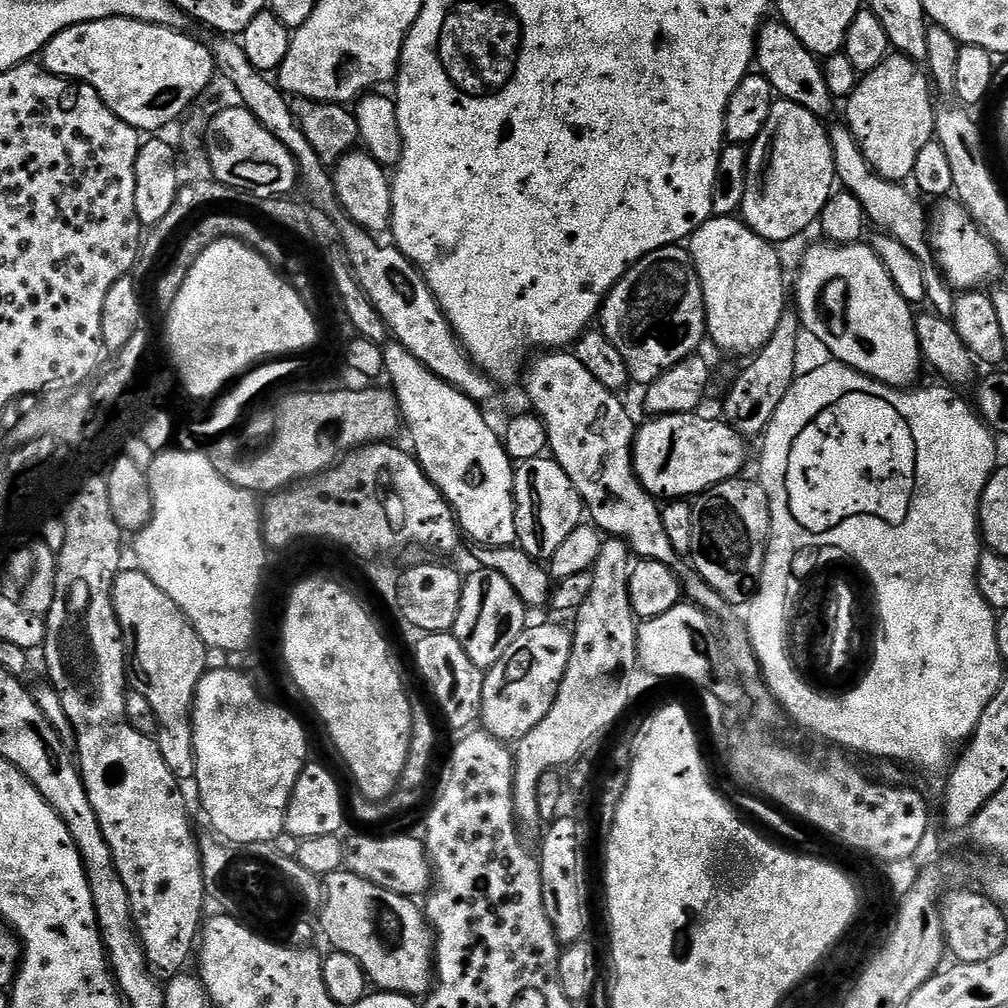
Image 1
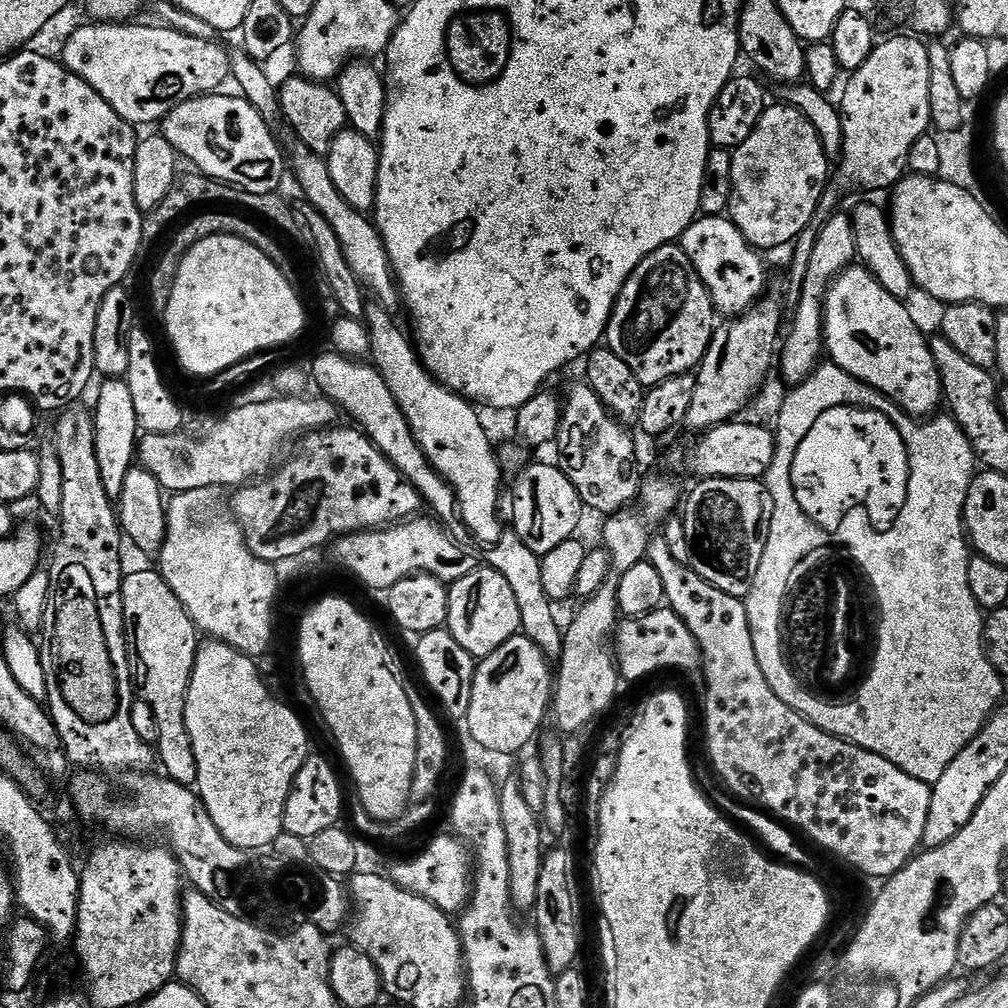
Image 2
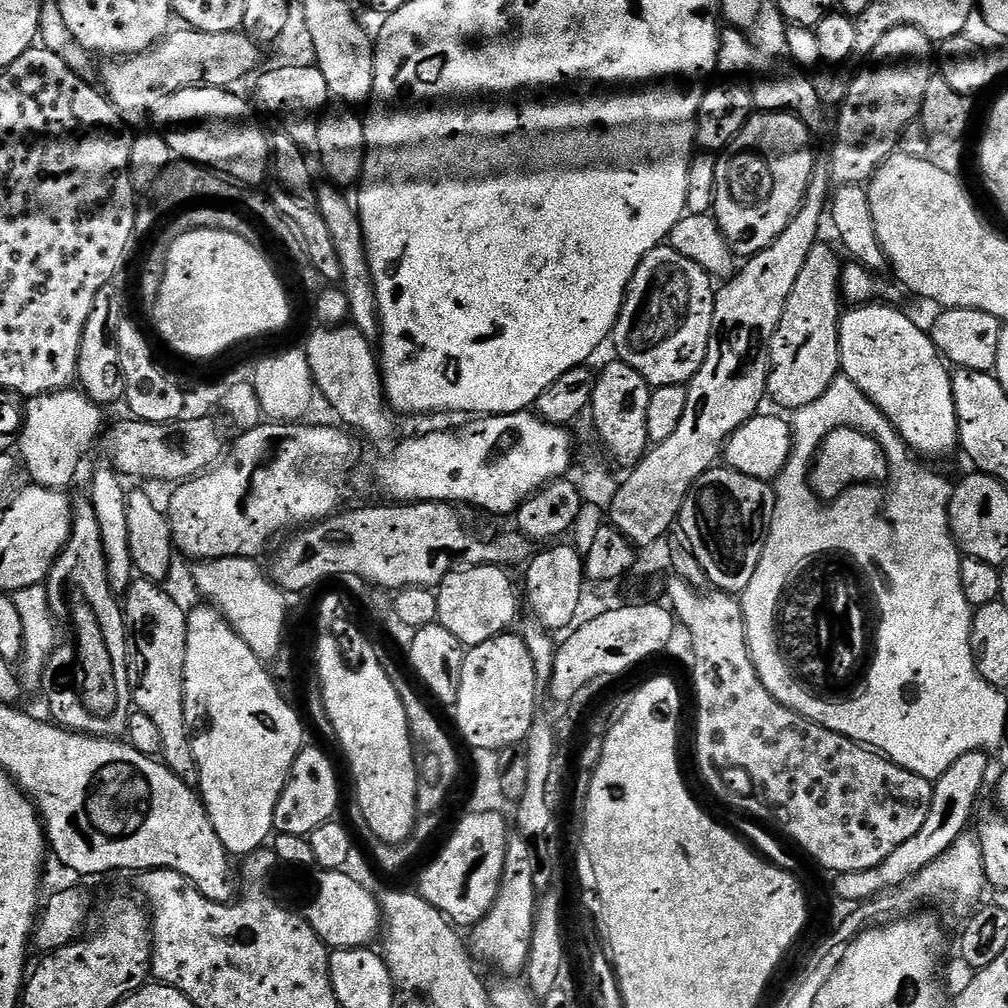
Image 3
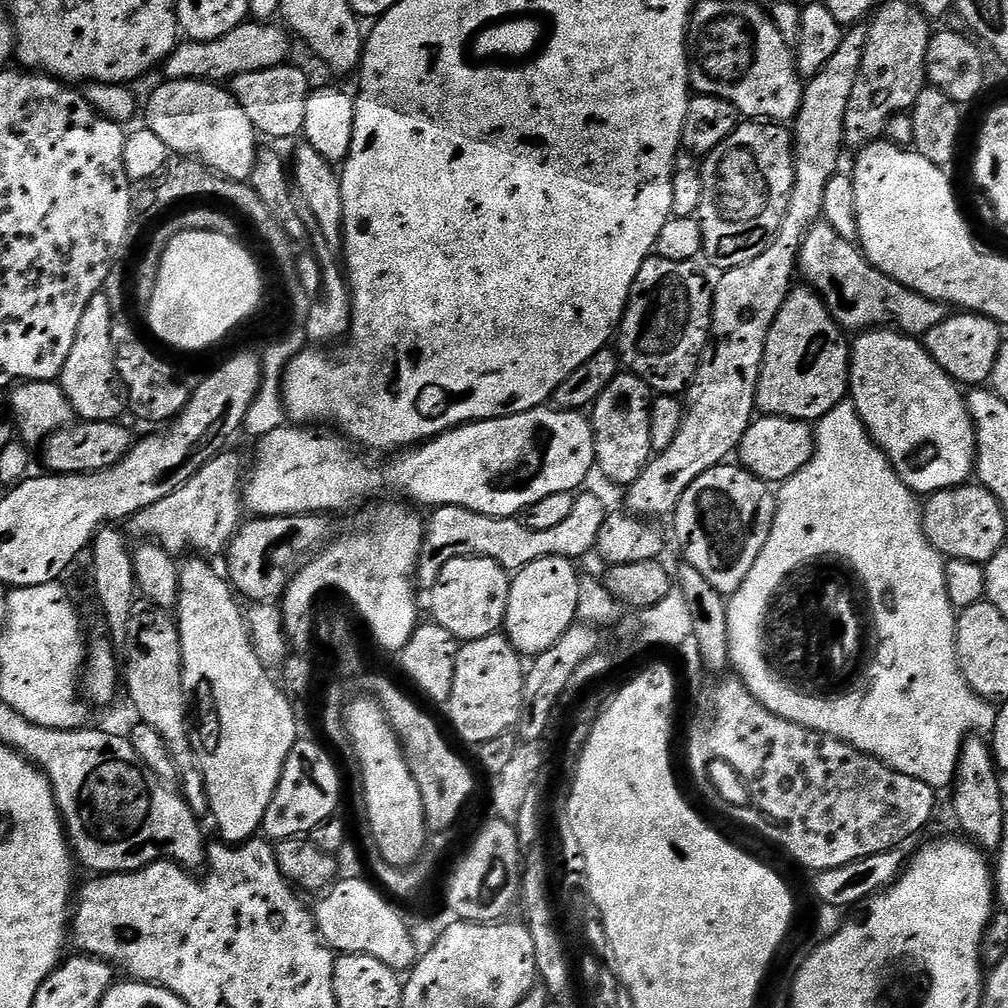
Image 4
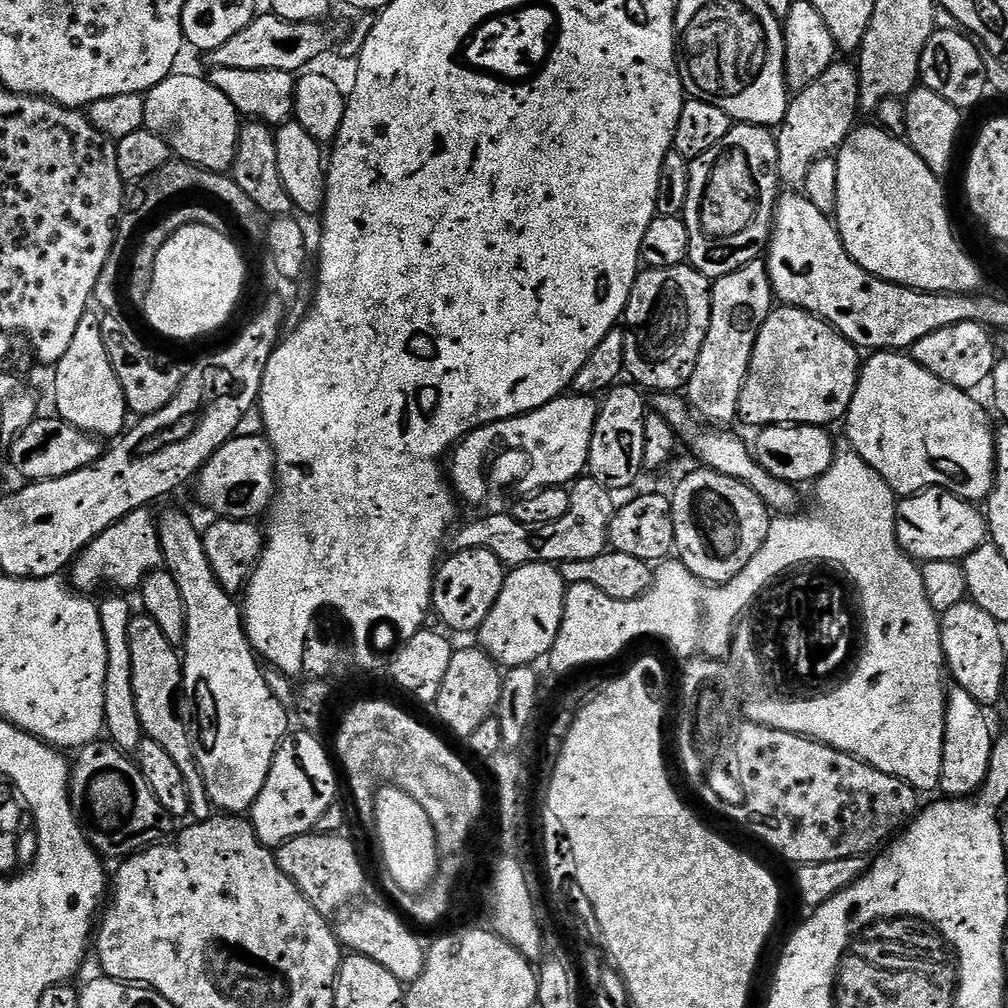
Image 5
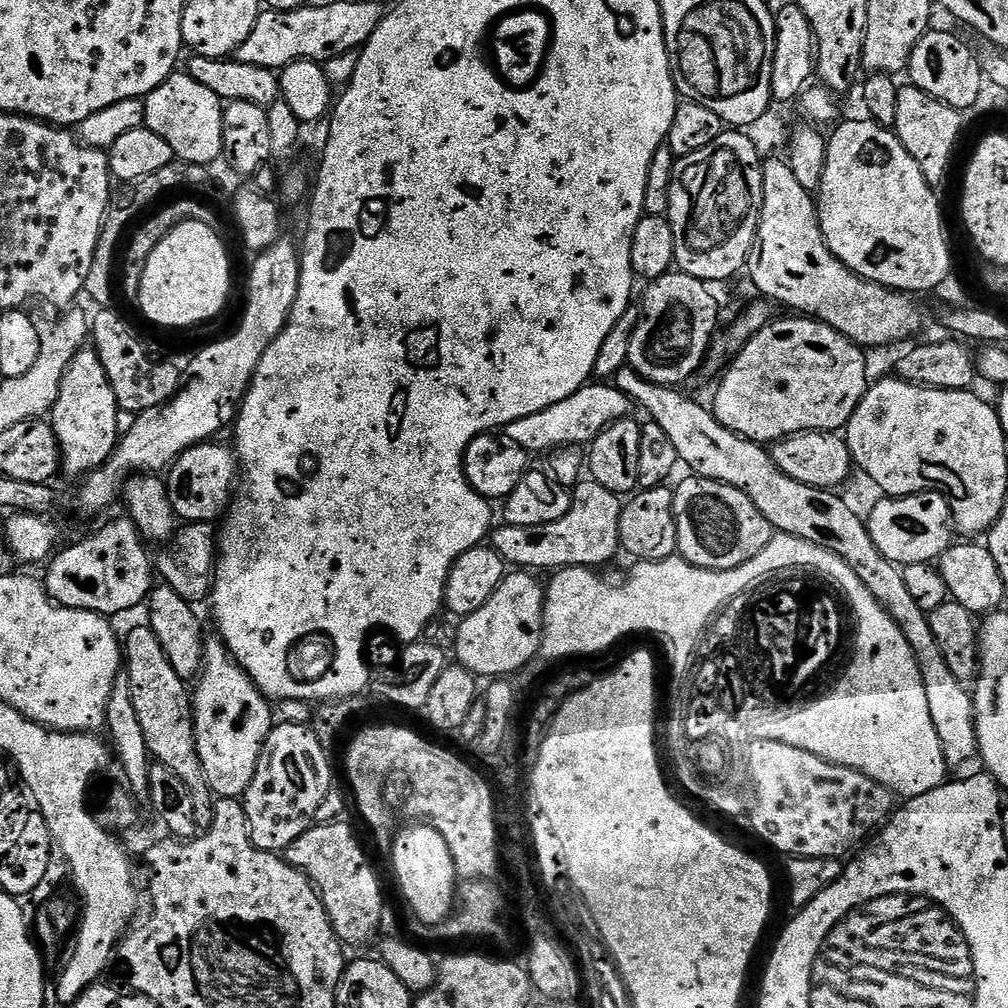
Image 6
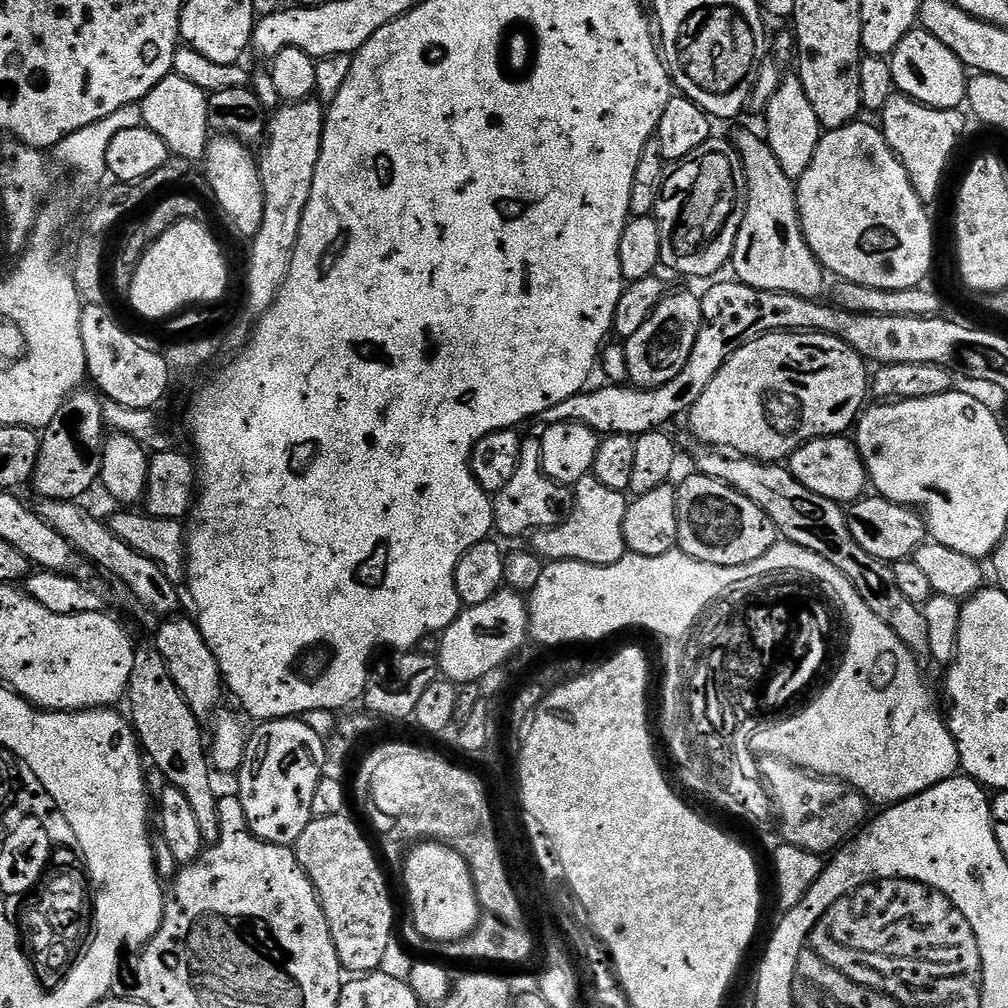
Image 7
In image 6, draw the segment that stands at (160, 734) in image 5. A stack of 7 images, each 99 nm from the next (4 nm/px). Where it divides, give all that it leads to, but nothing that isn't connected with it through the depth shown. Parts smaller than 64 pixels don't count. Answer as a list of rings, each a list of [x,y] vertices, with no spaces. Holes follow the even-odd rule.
[[[140,622],[137,628],[130,629],[128,637],[123,637],[122,664],[129,678],[130,696],[133,698],[135,713],[138,714],[139,725],[142,726],[143,737],[146,738],[149,757],[155,763],[174,770],[174,774],[182,778],[182,783],[190,789],[190,794],[194,797],[194,822],[197,829],[208,828],[214,822],[214,793],[206,782],[202,758],[198,754],[189,685],[182,678],[178,678],[174,666],[170,666],[170,658],[166,658],[166,650],[162,650],[162,642],[158,642],[158,634],[154,634],[154,630],[144,622]]]

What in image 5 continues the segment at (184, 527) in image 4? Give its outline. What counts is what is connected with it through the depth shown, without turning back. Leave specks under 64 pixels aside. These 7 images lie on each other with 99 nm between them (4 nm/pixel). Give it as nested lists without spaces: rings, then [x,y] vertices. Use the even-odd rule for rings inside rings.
[[[147,507],[134,510],[126,518],[114,522],[100,536],[95,536],[87,548],[76,557],[71,565],[70,583],[81,594],[96,594],[103,584],[117,584],[121,593],[139,589],[149,572],[158,572],[164,568],[164,555],[158,530],[157,517],[151,516]]]

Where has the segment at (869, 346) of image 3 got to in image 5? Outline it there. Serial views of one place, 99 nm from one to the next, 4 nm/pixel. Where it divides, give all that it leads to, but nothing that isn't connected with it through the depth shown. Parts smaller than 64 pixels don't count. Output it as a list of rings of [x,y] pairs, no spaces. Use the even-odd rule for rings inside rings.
[[[876,350],[869,356],[872,357],[869,360],[867,357],[863,361],[860,370],[860,380],[856,384],[854,398],[850,402],[846,417],[848,440],[852,443],[849,444],[851,451],[858,453],[872,469],[879,473],[880,477],[892,487],[897,497],[912,496],[916,492],[921,492],[923,488],[944,488],[946,491],[962,497],[963,500],[971,500],[973,502],[987,501],[988,495],[992,493],[992,484],[996,480],[996,438],[994,435],[994,424],[988,421],[987,410],[972,397],[975,395],[971,391],[950,386],[950,382],[942,382],[942,378],[938,378],[934,374],[930,374],[930,370],[918,366],[918,362],[914,362],[911,355],[905,354],[903,351]]]

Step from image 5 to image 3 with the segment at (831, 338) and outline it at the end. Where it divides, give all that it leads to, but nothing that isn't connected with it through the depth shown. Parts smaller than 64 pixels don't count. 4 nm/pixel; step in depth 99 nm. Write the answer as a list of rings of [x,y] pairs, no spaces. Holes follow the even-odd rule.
[[[818,242],[814,250],[810,250],[810,258],[806,258],[806,266],[802,266],[794,290],[790,290],[790,298],[786,298],[786,310],[782,310],[782,318],[778,330],[768,347],[768,390],[769,401],[773,400],[780,408],[799,410],[818,402],[826,390],[841,375],[840,367],[840,318],[842,315],[842,297],[840,295],[841,253],[835,247]]]

